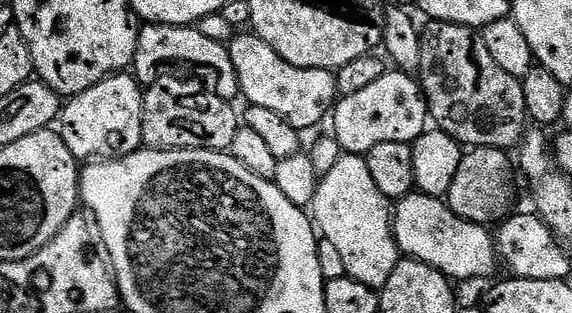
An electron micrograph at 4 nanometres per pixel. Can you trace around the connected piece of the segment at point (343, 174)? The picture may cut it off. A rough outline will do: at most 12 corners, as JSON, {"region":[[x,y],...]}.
{"region":[[364,156],[321,176],[309,215],[352,279],[381,289],[401,258]]}

